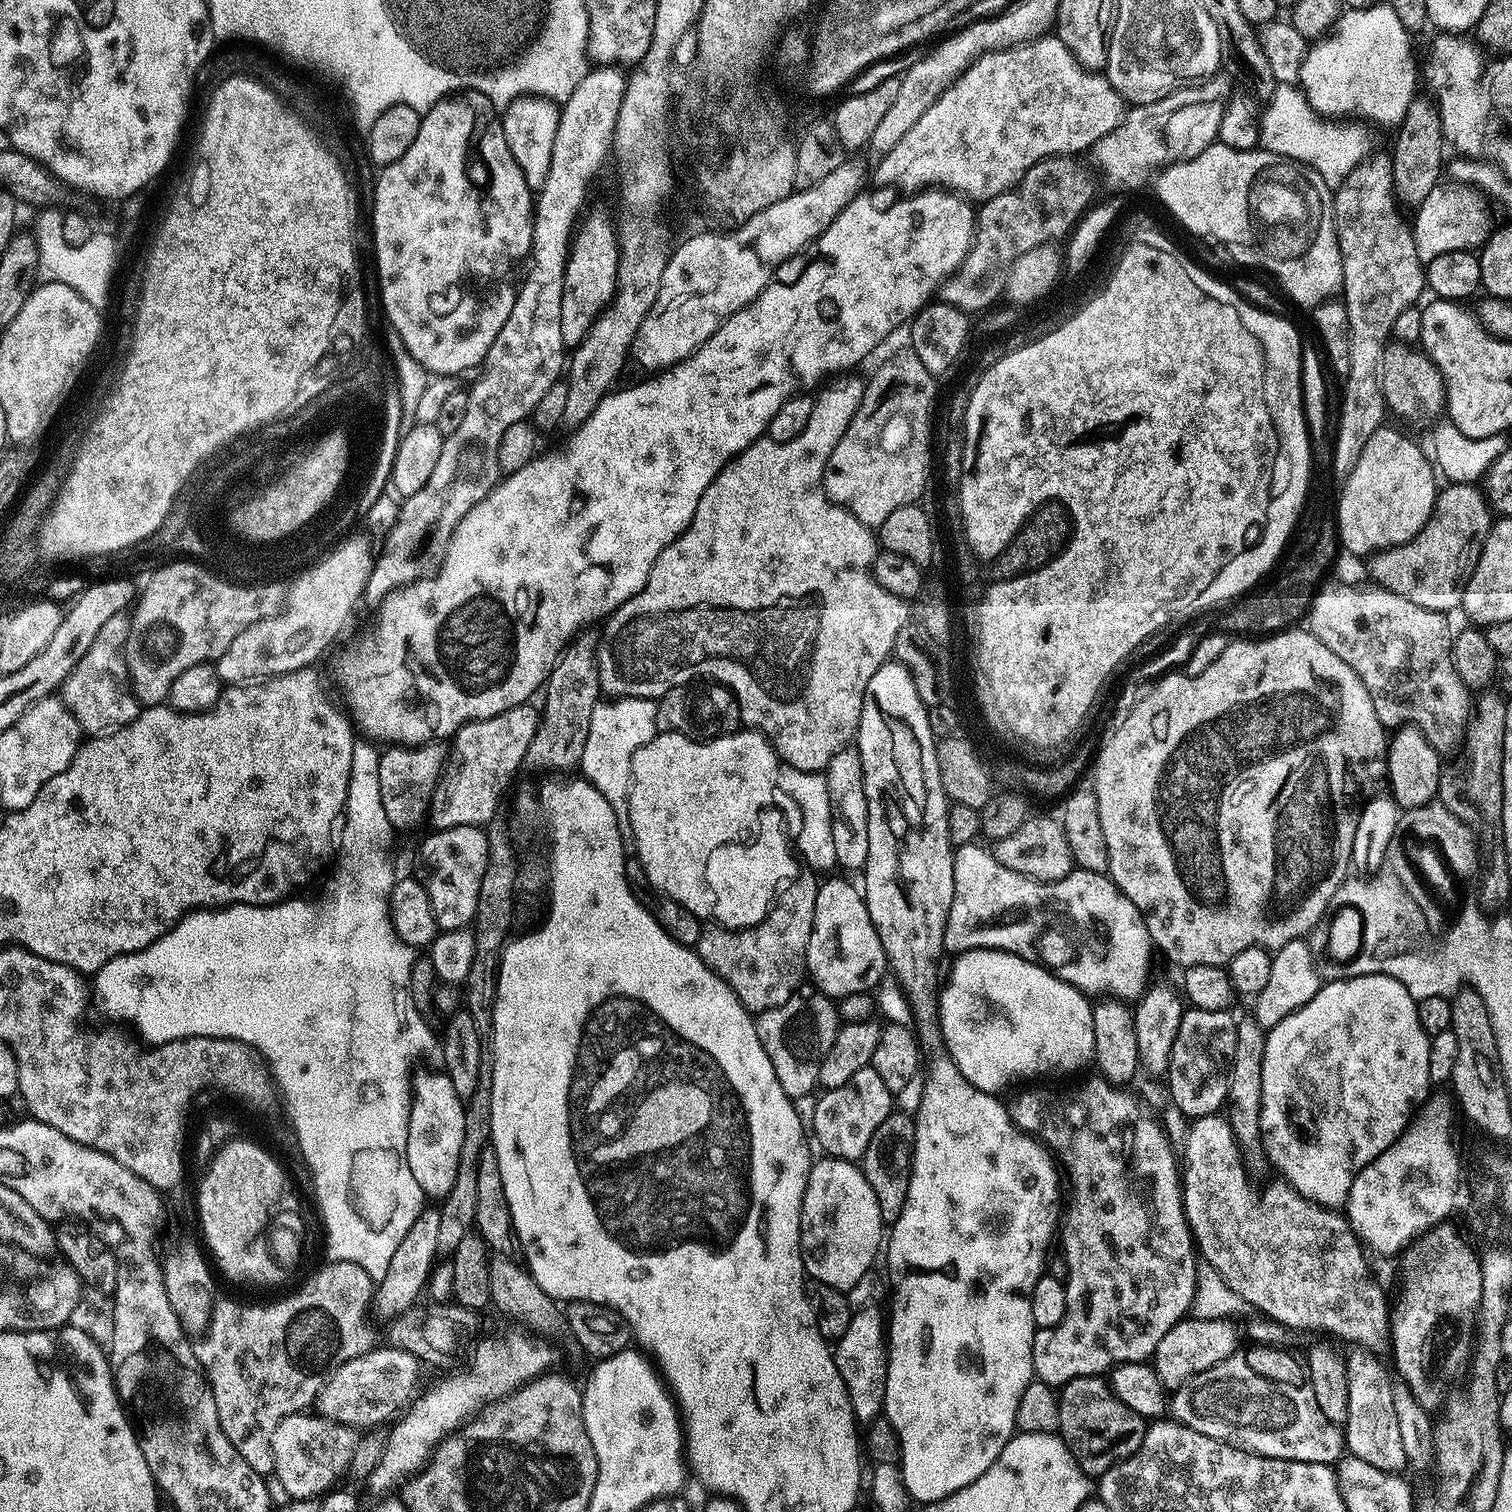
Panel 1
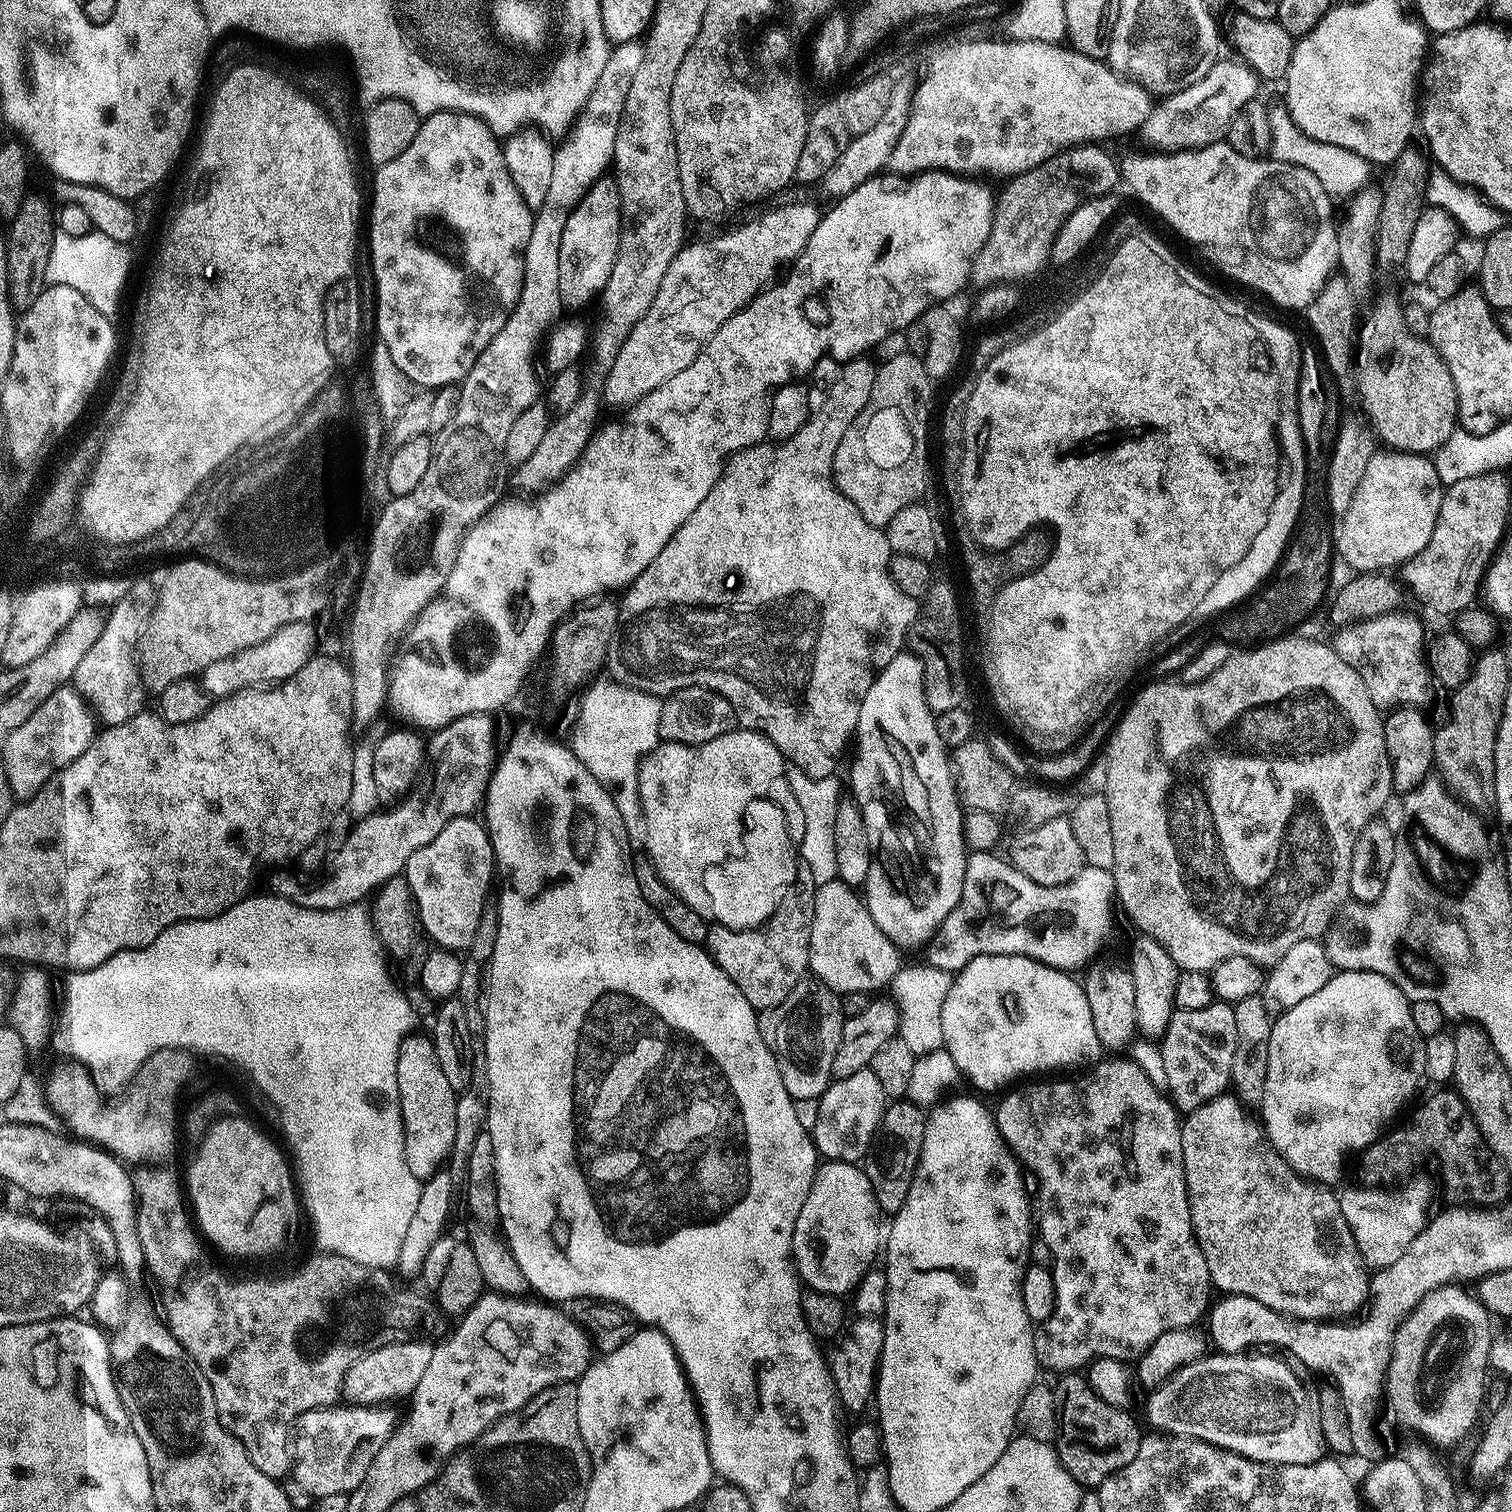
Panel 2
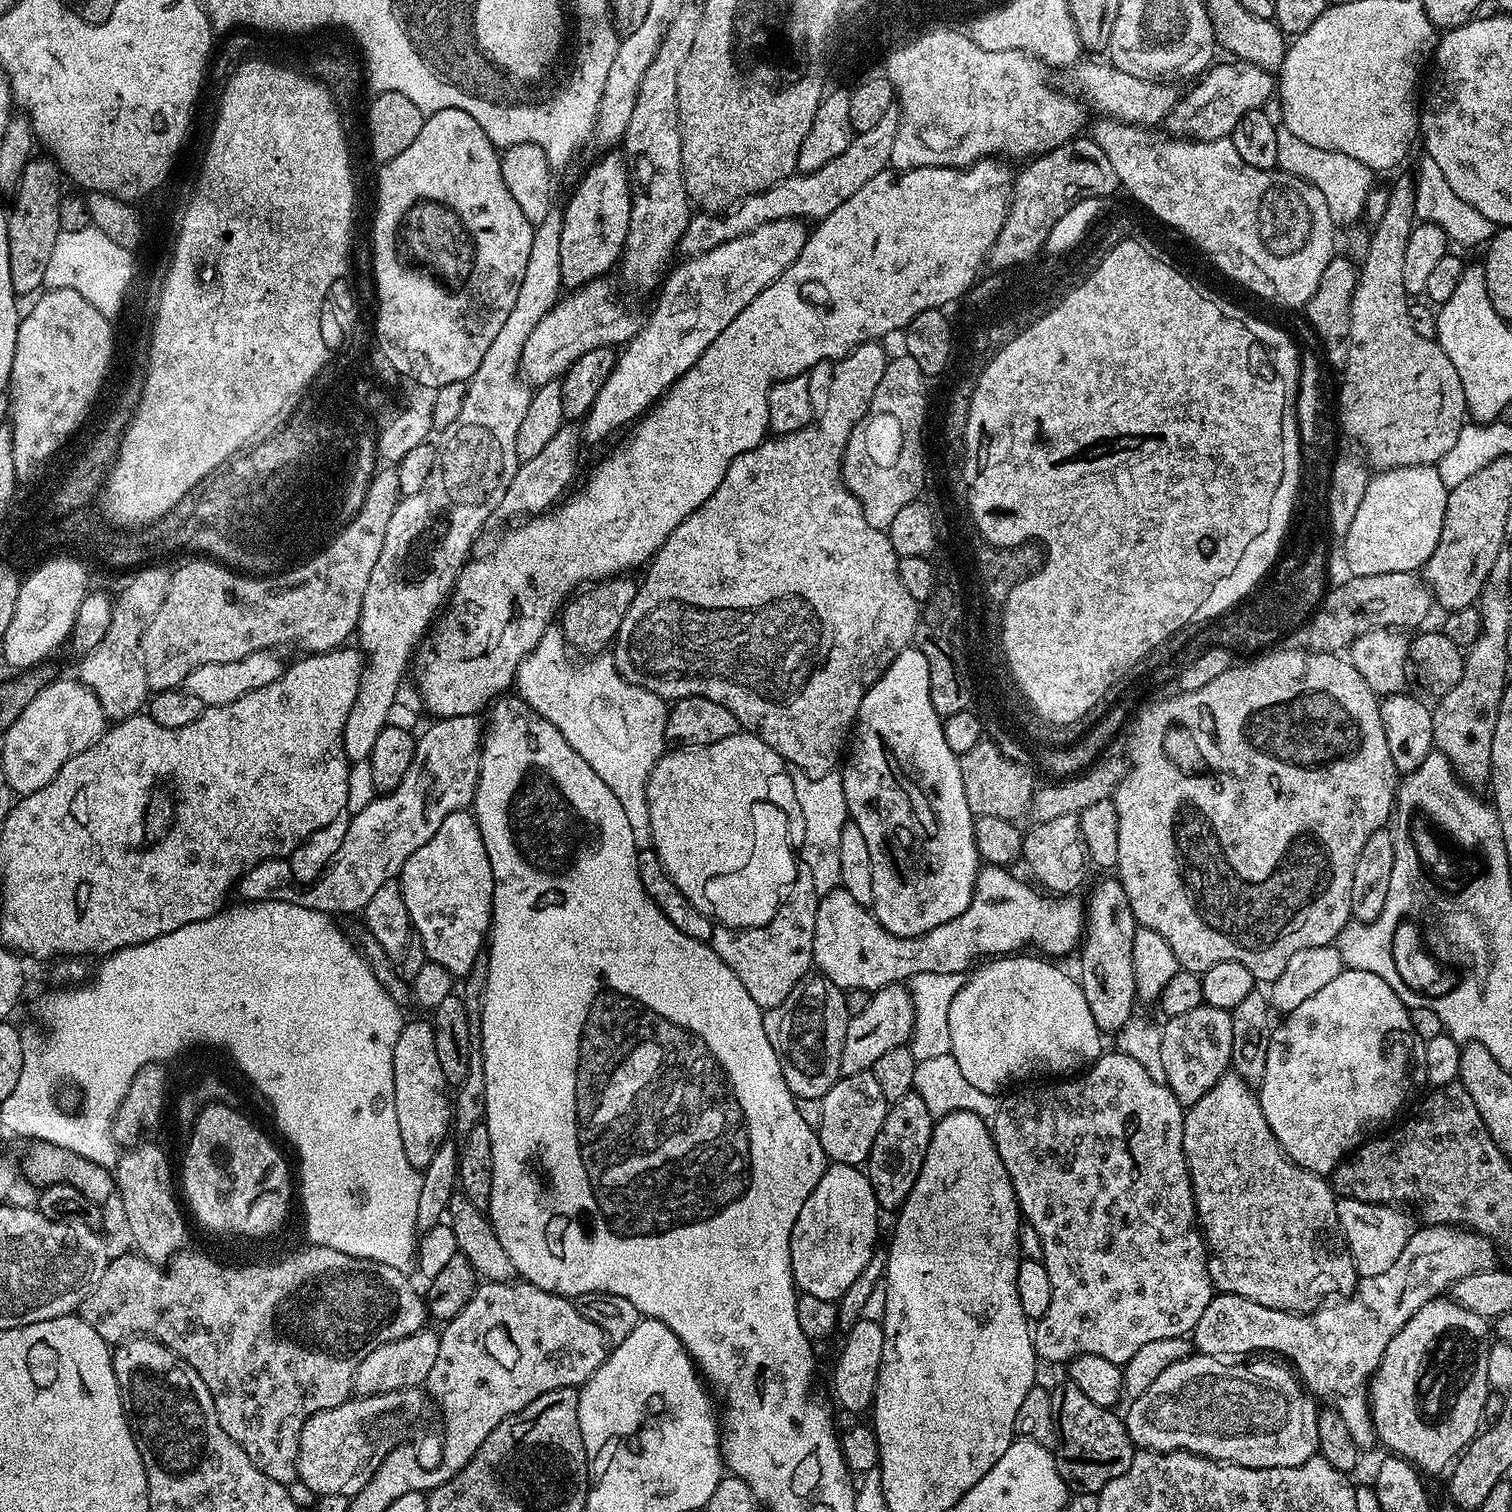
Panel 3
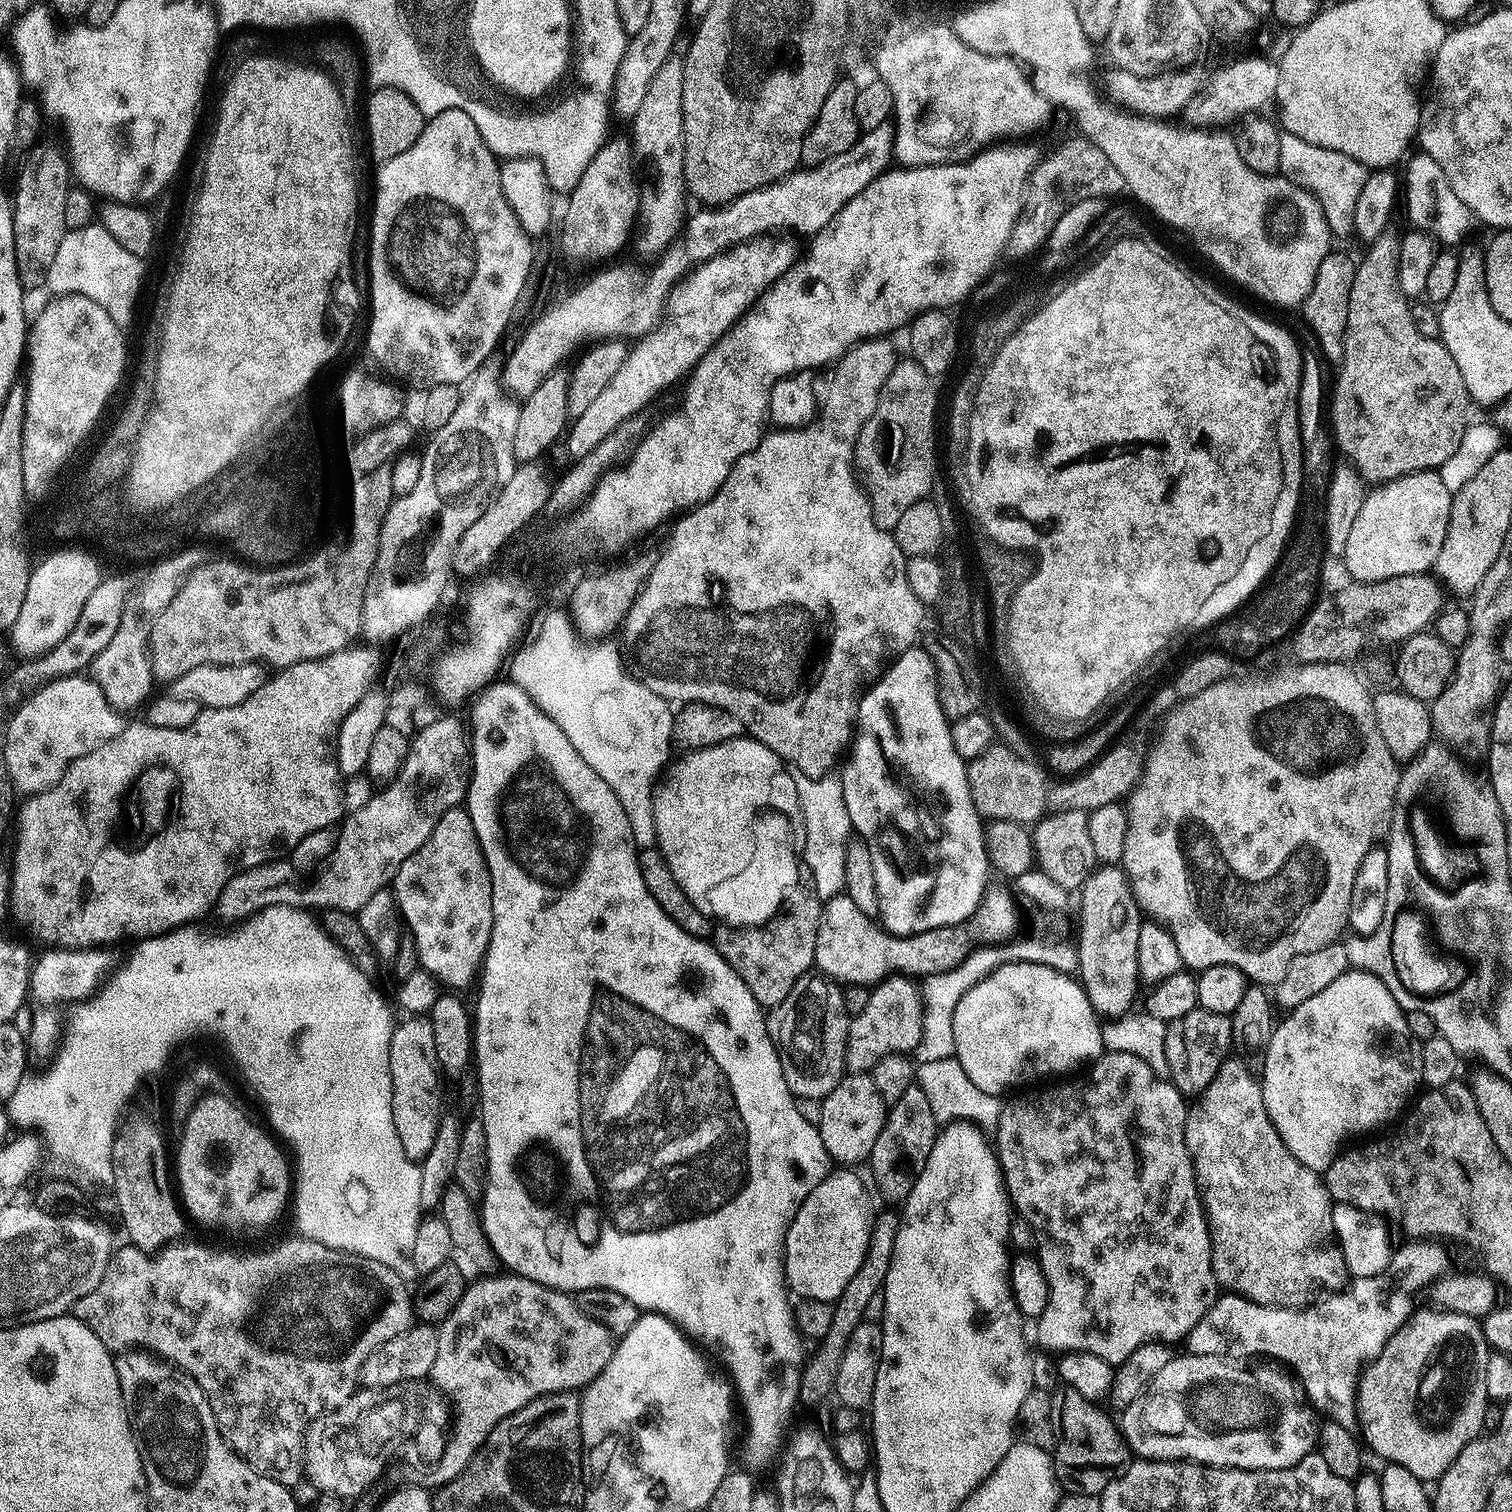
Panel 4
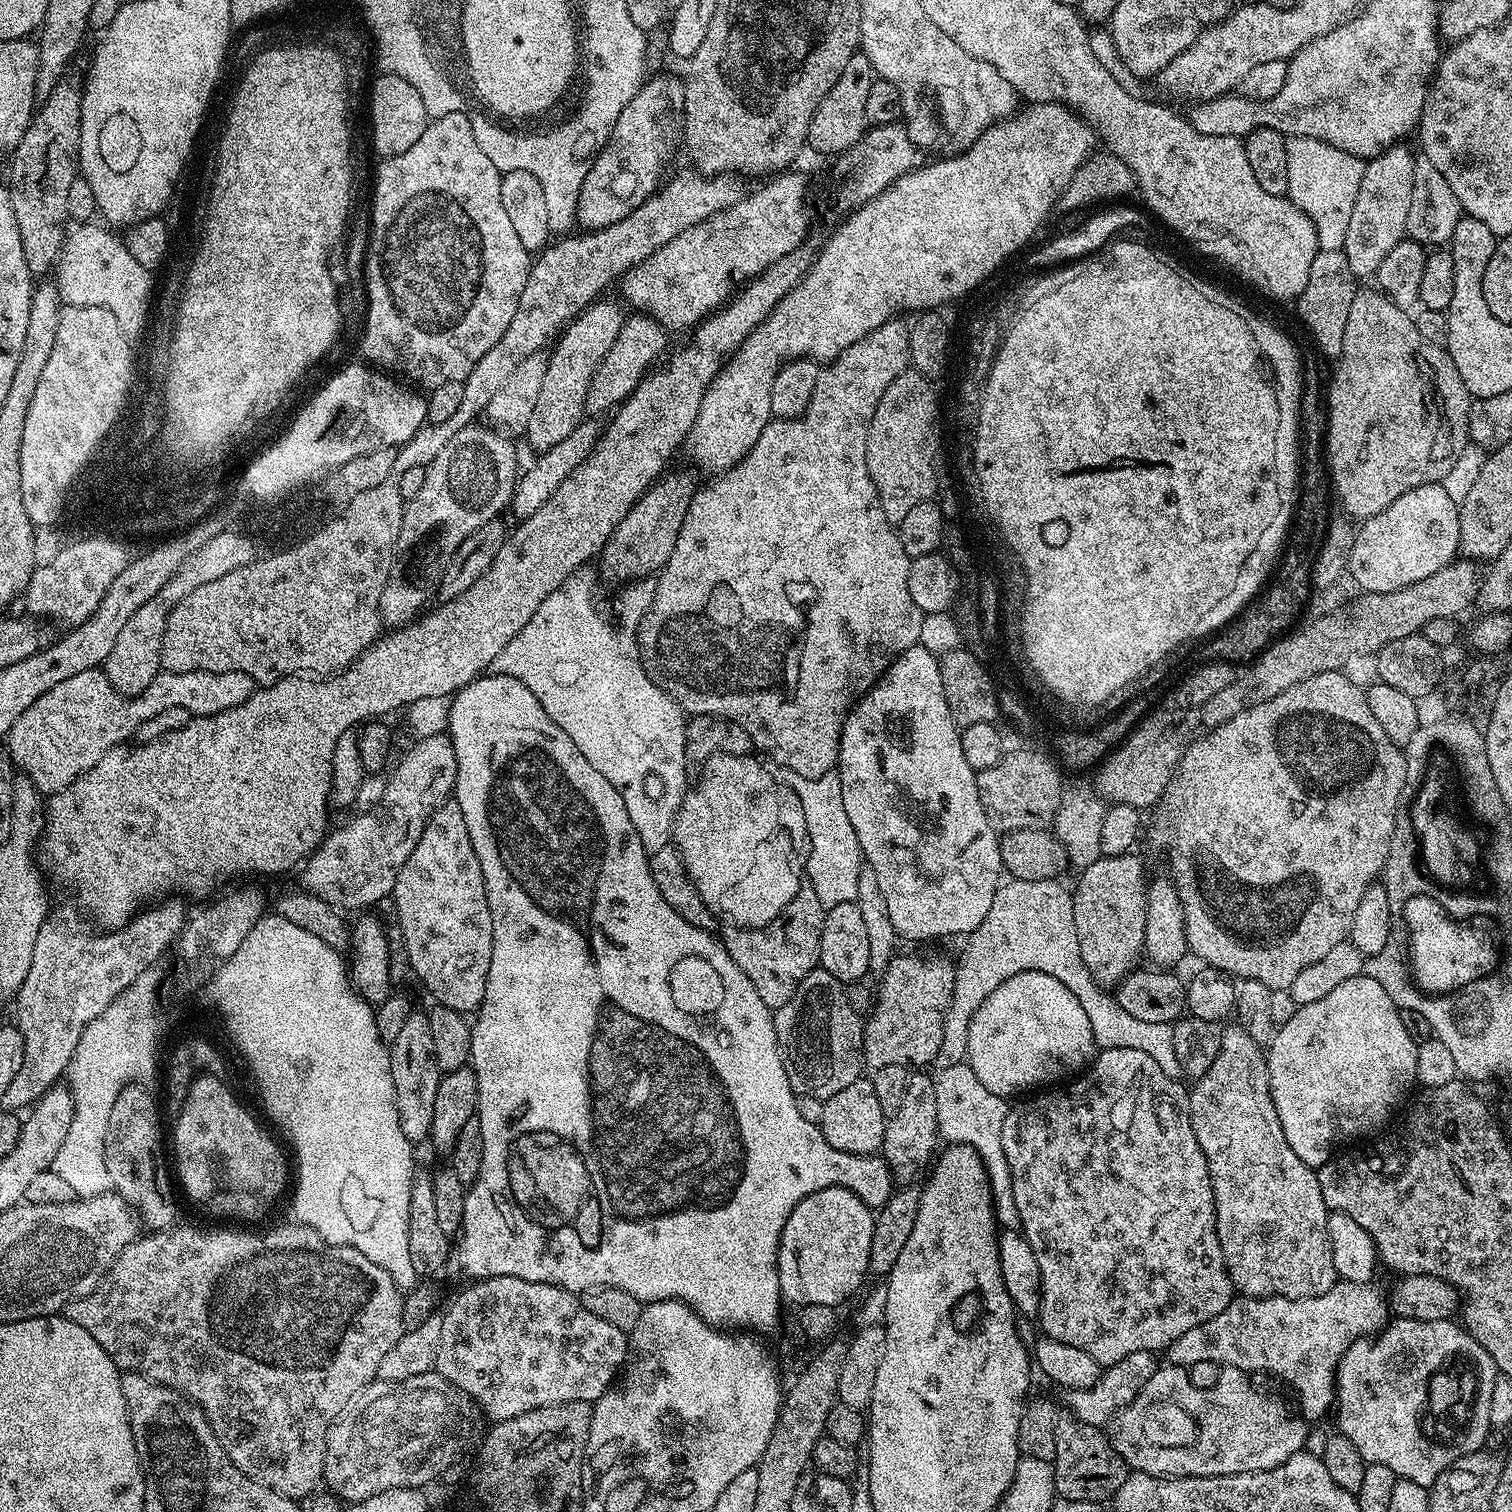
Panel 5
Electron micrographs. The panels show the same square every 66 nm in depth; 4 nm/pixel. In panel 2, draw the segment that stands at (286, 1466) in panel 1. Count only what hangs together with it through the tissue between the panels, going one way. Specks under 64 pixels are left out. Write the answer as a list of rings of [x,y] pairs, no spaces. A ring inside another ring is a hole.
[[[327,1406],[323,1408],[311,1408],[304,1412],[294,1422],[294,1439],[290,1444],[292,1454],[291,1479],[296,1479],[296,1484],[304,1492],[309,1492],[312,1498],[319,1498],[326,1494],[347,1494],[352,1492],[366,1478],[366,1470],[370,1470],[370,1462],[386,1446],[386,1442],[392,1437],[392,1431],[398,1423],[388,1406]]]

